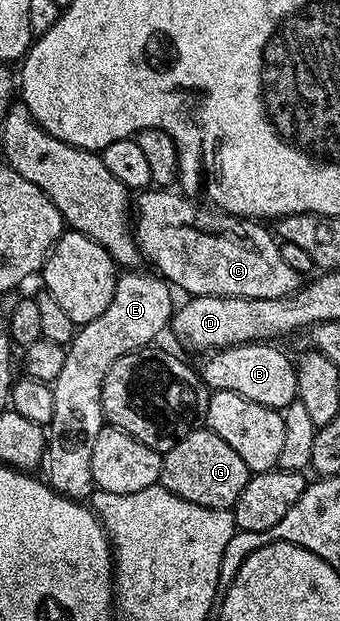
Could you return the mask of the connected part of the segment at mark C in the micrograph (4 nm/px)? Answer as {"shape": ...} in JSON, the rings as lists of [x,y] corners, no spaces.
{"shape":[[[146,190],[139,200],[137,197],[136,212],[141,216],[136,222],[136,238],[175,289],[183,288],[191,297],[284,300],[303,287],[303,277],[284,262],[279,241],[265,223],[217,210],[205,212],[170,191],[174,190]]]}

